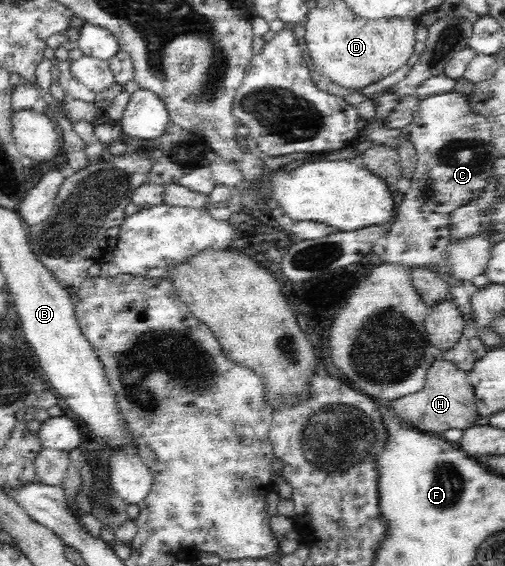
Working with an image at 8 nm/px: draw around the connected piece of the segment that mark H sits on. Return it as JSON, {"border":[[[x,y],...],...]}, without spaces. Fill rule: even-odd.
{"border":[[[433,361],[427,369],[425,384],[420,392],[394,400],[386,408],[398,415],[399,419],[423,432],[434,431],[442,434],[448,429],[465,430],[478,425],[478,413],[474,390],[468,385],[467,372],[460,371],[448,361]]]}

